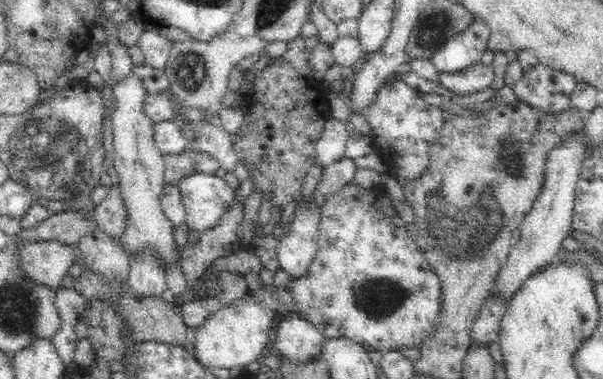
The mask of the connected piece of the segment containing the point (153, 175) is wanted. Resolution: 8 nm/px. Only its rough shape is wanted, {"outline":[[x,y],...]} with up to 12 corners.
{"outline":[[113,87],[113,165],[126,218],[118,244],[155,258],[182,259],[163,212],[164,155],[141,112],[147,91]]}

